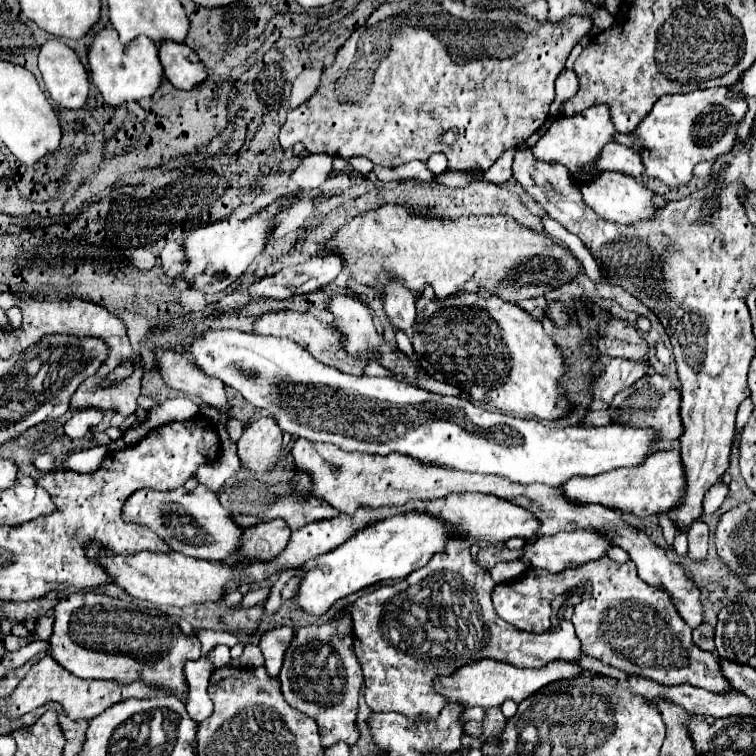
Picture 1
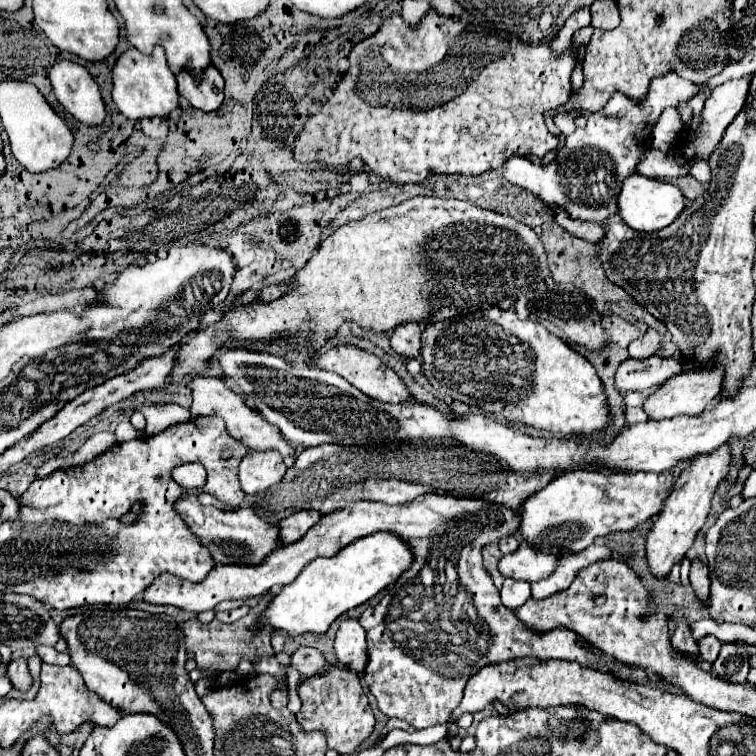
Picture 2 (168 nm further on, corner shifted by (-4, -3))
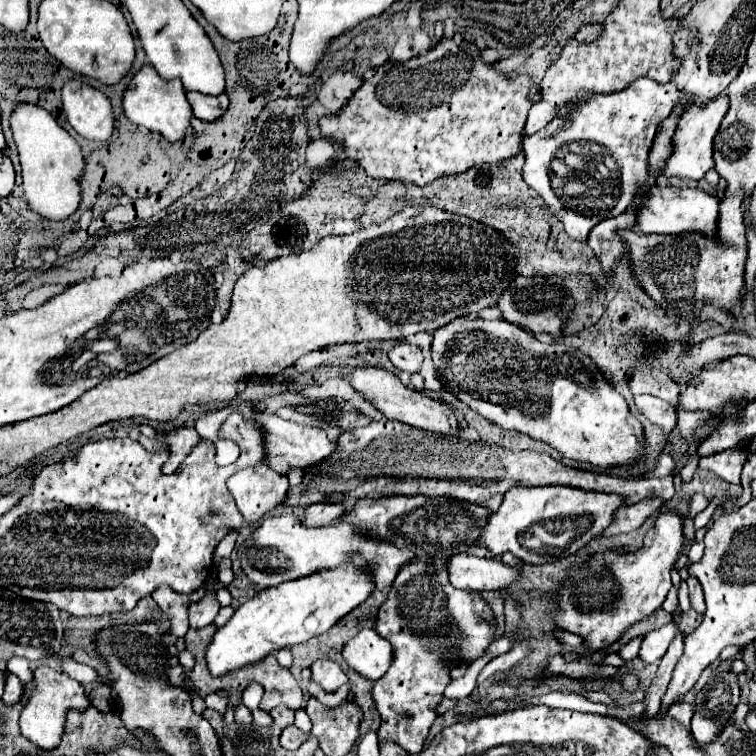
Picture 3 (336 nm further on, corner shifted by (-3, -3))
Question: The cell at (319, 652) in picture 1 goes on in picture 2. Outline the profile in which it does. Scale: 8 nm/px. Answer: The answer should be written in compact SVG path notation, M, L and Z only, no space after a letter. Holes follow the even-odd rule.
M332 665L330 673L324 677L306 679L304 685L298 687L298 695L302 699L302 709L296 715L300 727L304 731L322 731L328 739L328 749L334 749L340 755L350 755L370 737L374 729L374 713L368 707L368 697L362 693L358 677L352 671Z

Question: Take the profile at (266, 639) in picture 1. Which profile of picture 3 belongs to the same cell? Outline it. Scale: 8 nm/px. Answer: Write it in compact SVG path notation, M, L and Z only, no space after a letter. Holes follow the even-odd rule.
M329 659L313 661L311 673L313 673L313 681L319 683L325 691L335 691L347 681L347 675L343 673L343 669Z

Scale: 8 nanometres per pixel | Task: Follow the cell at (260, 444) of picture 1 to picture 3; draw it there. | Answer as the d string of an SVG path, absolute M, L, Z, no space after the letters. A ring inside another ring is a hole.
M259 463L231 475L227 487L241 515L249 525L255 525L265 513L273 511L283 501L289 481L287 475L273 473L267 463Z

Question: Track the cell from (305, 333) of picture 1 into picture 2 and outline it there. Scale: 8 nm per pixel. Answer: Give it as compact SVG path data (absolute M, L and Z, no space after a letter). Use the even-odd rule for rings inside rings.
M352 345L332 347L322 357L318 357L314 361L314 365L324 369L324 371L332 371L332 373L344 377L350 385L354 385L366 397L372 397L376 401L382 401L382 403L404 403L404 401L412 399L412 395L410 395L408 387L404 385L404 381L384 361L380 361L376 355L372 355L368 351L362 351L358 347L352 347Z

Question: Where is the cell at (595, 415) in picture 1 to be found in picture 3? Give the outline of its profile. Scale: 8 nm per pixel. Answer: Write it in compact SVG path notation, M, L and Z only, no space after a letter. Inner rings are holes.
M639 395L639 397L635 397L635 405L653 425L659 425L665 433L671 433L671 429L677 423L675 409L663 399L649 397L649 395Z

